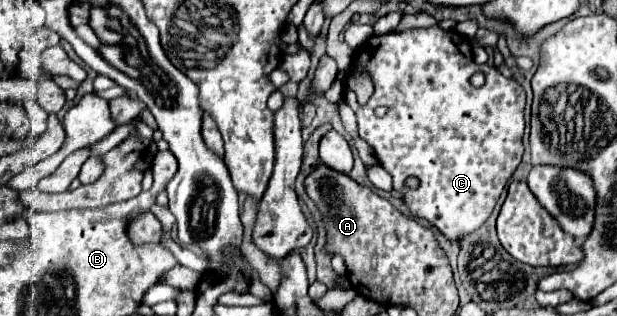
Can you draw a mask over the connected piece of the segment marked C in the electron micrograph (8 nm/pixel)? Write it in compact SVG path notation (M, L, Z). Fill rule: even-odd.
M432 25L432 27L426 27L426 29L408 29L408 31L402 31L402 33L390 31L390 33L384 33L384 35L378 35L378 37L374 35L374 37L370 37L370 39L366 41L366 45L364 45L362 49L360 49L360 51L356 53L356 57L354 57L354 67L352 67L352 71L354 71L354 73L366 71L366 73L370 75L372 83L374 83L374 93L372 93L368 105L366 105L366 107L360 107L360 105L356 103L356 93L354 93L352 89L346 89L346 91L344 91L344 101L346 101L346 103L354 109L354 113L356 113L360 137L374 149L374 155L376 155L378 163L392 175L394 189L402 193L402 201L404 201L404 205L410 209L410 213L412 213L414 217L426 219L428 223L432 223L432 225L434 225L446 239L450 239L450 241L458 241L460 237L466 237L466 235L470 235L470 233L478 231L478 229L482 227L482 223L490 217L490 213L492 213L492 209L494 209L494 205L496 205L496 201L498 201L498 197L500 197L504 185L508 183L508 179L512 177L512 173L516 171L516 167L518 167L520 161L522 161L522 153L524 153L524 145L522 145L522 135L524 135L524 105L526 105L526 93L524 93L524 89L518 85L516 79L504 77L496 67L490 67L490 65L486 65L486 63L484 63L484 65L478 65L478 63L474 61L474 55L472 55L472 41L470 41L468 37L464 37L464 35L456 33L456 31L444 31L444 29L440 29L438 25ZM362 53L370 53L370 59L366 61L366 59L362 57ZM476 71L482 71L482 73L486 75L486 83L484 83L482 87L478 87L478 89L470 85L470 77L472 77ZM380 105L384 105L384 107L390 109L382 119L376 117L374 111L372 111L372 109L376 109L376 107L380 107ZM410 175L416 175L416 177L420 179L420 187L418 187L416 191L410 191L410 189L404 187L404 179L410 177Z

